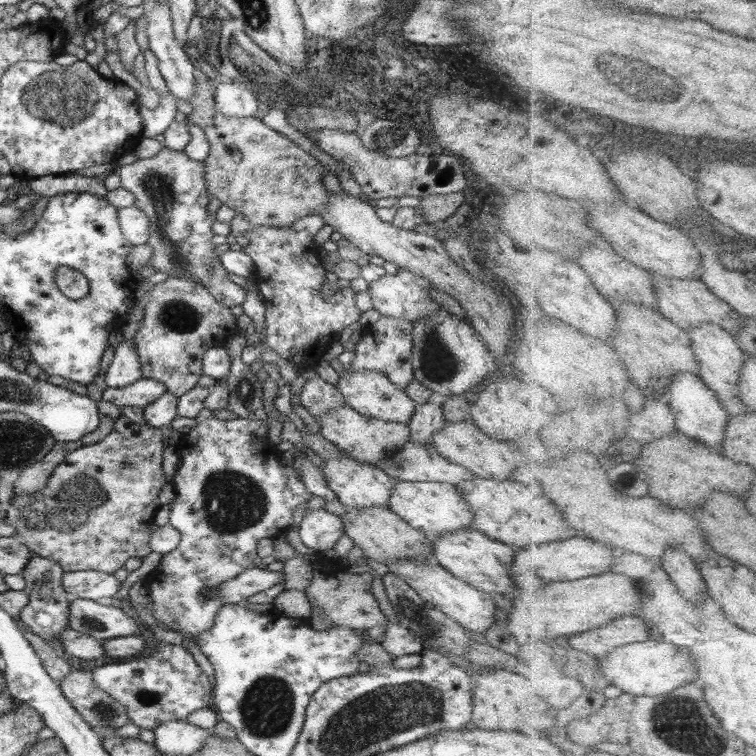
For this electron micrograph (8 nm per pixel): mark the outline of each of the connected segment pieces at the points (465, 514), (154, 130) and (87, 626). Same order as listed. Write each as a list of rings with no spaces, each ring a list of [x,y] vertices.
[[[398,481],[390,491],[387,507],[412,528],[424,532],[432,543],[445,534],[470,528],[474,522],[474,514],[464,496],[448,483]]]
[[[170,92],[160,93],[160,102],[154,109],[144,108],[141,113],[142,137],[156,138],[175,121],[178,114],[176,98]]]
[[[73,597],[68,606],[68,628],[104,641],[136,636],[140,624],[137,618],[108,602]]]

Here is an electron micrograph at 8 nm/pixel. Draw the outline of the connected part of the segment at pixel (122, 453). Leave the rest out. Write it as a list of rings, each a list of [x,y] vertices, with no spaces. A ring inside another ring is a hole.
[[[123,415],[115,420],[113,425],[113,430],[104,439],[100,440],[96,444],[82,445],[78,450],[70,452],[65,459],[50,475],[48,481],[44,488],[36,491],[36,493],[20,494],[14,493],[12,497],[12,503],[10,507],[6,510],[6,525],[15,531],[15,536],[20,539],[21,544],[24,544],[32,552],[36,552],[38,556],[42,558],[48,558],[59,564],[63,571],[74,572],[78,571],[100,571],[108,574],[115,574],[116,570],[119,568],[124,568],[124,564],[128,558],[132,556],[138,556],[138,558],[144,559],[152,552],[152,548],[149,546],[150,537],[150,526],[154,525],[154,518],[158,510],[161,508],[160,500],[158,499],[158,494],[162,490],[162,486],[166,484],[166,478],[164,478],[163,472],[163,451],[166,446],[163,442],[164,430],[150,427],[141,426],[127,420]]]

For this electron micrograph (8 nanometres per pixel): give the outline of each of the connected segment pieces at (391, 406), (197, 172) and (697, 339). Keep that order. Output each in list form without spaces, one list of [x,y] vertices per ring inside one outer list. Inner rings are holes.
[[[350,368],[339,376],[337,390],[344,398],[345,404],[356,410],[359,414],[398,424],[408,424],[417,408],[412,398],[409,398],[402,390],[399,390],[384,373],[358,369],[352,371]]]
[[[163,146],[156,156],[118,166],[117,171],[121,178],[121,186],[136,196],[133,206],[150,218],[150,237],[147,245],[148,248],[152,248],[152,257],[149,264],[158,272],[166,272],[170,278],[192,278],[204,284],[204,288],[226,307],[242,305],[246,300],[247,291],[228,278],[228,271],[224,269],[220,257],[214,251],[217,246],[210,241],[215,235],[212,226],[217,220],[216,215],[208,212],[209,192],[204,179],[204,163],[190,159],[184,150],[176,151]]]
[[[702,323],[694,325],[688,330],[694,342],[694,348],[701,364],[702,376],[712,391],[718,394],[723,404],[729,410],[732,418],[745,416],[753,411],[743,402],[739,382],[743,378],[744,365],[748,363],[749,356],[739,343],[736,336],[720,325],[714,323]]]

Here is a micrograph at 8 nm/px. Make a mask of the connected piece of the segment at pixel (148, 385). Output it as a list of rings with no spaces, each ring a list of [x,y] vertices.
[[[140,378],[123,388],[109,388],[104,390],[103,400],[113,402],[116,406],[137,407],[146,409],[166,393],[164,384],[158,380]]]

